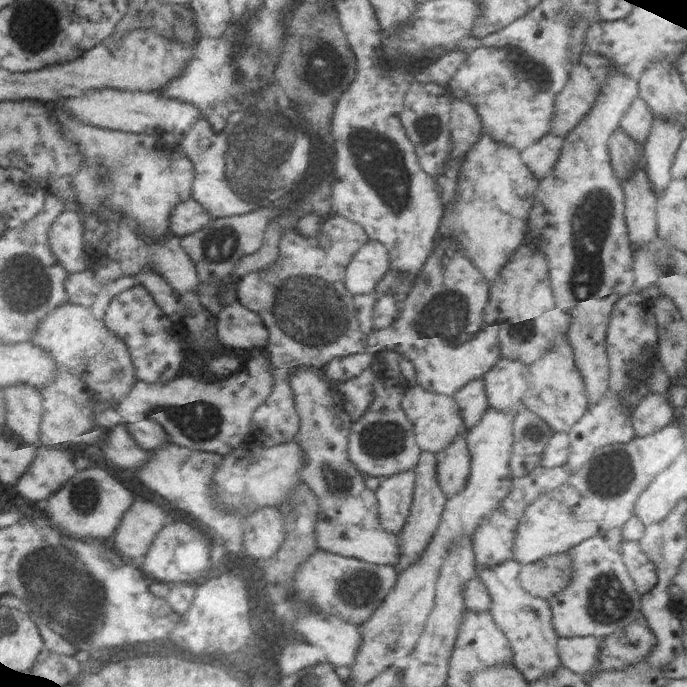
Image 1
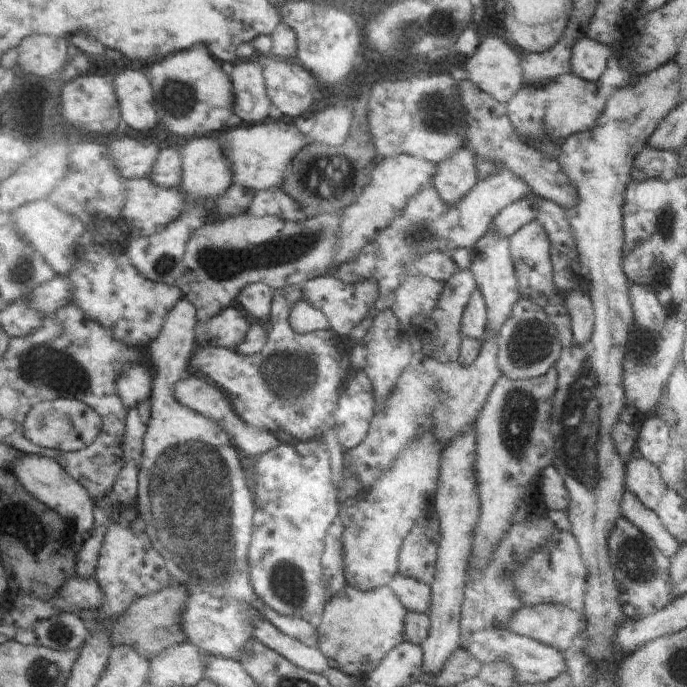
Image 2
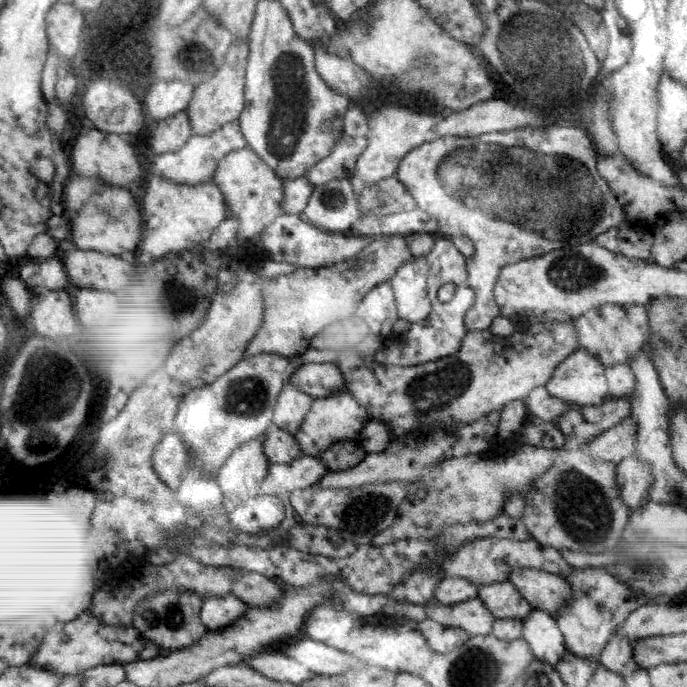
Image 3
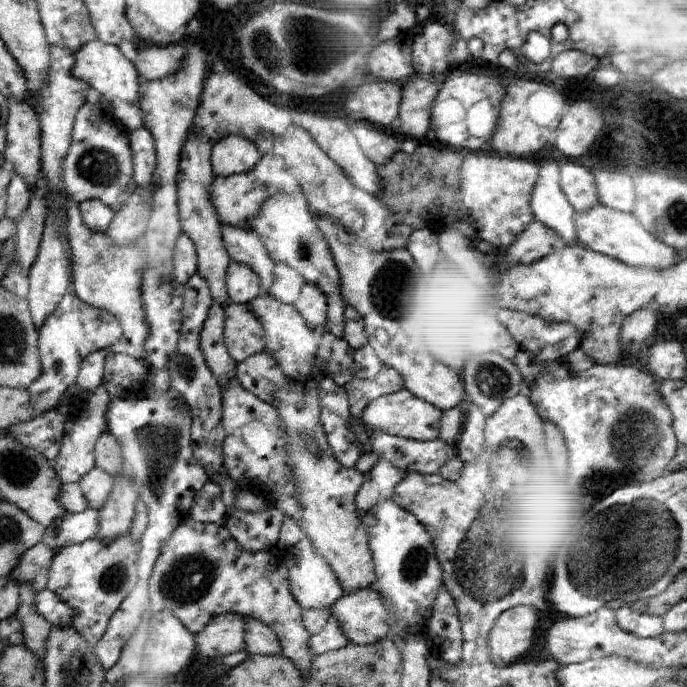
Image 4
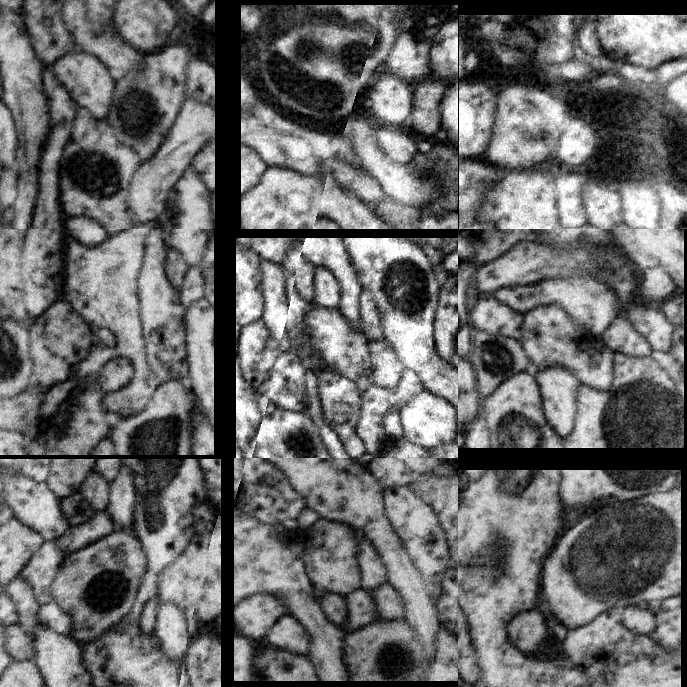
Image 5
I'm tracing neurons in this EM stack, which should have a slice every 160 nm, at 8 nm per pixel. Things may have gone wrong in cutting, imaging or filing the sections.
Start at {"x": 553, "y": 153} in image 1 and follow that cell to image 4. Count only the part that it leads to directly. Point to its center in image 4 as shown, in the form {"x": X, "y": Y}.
{"x": 313, "y": 580}

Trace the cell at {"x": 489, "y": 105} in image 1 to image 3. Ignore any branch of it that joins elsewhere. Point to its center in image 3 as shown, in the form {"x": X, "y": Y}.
{"x": 614, "y": 332}

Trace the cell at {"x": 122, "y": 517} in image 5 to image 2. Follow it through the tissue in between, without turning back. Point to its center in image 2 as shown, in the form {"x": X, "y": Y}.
{"x": 643, "y": 577}

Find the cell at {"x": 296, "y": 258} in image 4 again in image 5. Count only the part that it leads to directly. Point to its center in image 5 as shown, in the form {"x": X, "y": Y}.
{"x": 318, "y": 242}

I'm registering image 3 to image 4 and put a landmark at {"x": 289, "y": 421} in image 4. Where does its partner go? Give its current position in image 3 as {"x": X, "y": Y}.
{"x": 422, "y": 396}

